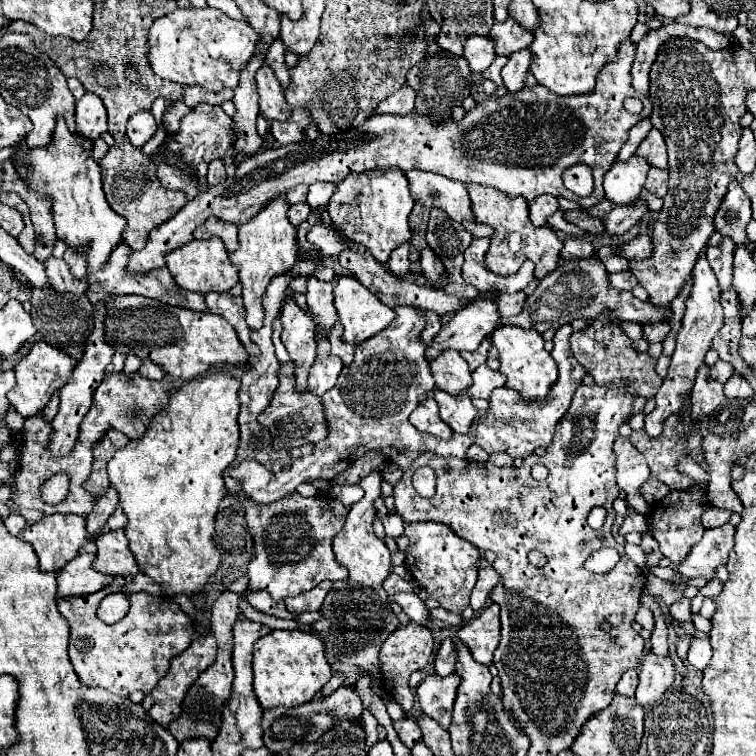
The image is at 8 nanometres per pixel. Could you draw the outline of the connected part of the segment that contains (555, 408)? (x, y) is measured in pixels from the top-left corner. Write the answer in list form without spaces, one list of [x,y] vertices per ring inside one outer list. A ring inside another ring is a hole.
[[[563,325],[563,327],[557,329],[557,333],[553,337],[555,347],[551,351],[551,357],[555,359],[555,363],[559,367],[559,379],[557,379],[557,383],[553,387],[553,395],[549,399],[543,399],[541,403],[525,403],[521,399],[521,395],[515,395],[515,391],[509,391],[507,387],[499,387],[497,391],[493,391],[493,395],[489,399],[491,407],[479,419],[477,429],[475,429],[475,443],[481,449],[485,449],[489,455],[505,451],[513,459],[525,459],[525,457],[533,455],[533,451],[537,447],[547,447],[551,443],[557,421],[567,413],[571,399],[573,399],[573,393],[577,391],[583,375],[587,373],[569,349],[571,333],[573,333],[573,327]]]

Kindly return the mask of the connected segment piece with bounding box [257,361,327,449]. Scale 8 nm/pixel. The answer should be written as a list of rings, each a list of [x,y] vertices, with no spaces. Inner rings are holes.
[[[281,363],[279,369],[279,387],[275,389],[269,407],[257,417],[257,421],[271,434],[274,449],[292,449],[305,443],[319,443],[327,437],[327,423],[323,417],[323,407],[319,397],[303,393],[297,395],[293,391],[293,363]]]

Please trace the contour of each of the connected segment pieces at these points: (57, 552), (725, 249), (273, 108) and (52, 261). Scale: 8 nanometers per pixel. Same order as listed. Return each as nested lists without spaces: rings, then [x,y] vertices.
[[[63,513],[45,515],[41,521],[27,525],[25,531],[21,533],[21,537],[23,537],[23,541],[31,543],[31,547],[35,549],[41,571],[57,571],[57,569],[65,567],[65,563],[69,563],[71,559],[77,557],[77,549],[83,547],[87,541],[91,541],[91,537],[85,529],[85,517],[63,515]]]
[[[723,239],[719,247],[707,249],[705,255],[719,279],[721,291],[731,289],[731,279],[733,279],[733,259],[735,253],[735,243],[729,243],[729,239]]]
[[[263,65],[257,71],[255,81],[257,81],[259,111],[261,111],[261,115],[265,119],[269,119],[269,121],[273,121],[273,119],[279,119],[279,121],[289,119],[291,107],[285,103],[285,95],[281,91],[281,85],[275,81],[275,75],[273,75],[271,67]]]
[[[49,257],[45,259],[45,271],[47,271],[47,279],[49,279],[49,285],[55,289],[55,291],[69,291],[73,295],[83,295],[85,293],[85,287],[87,287],[87,281],[85,279],[75,279],[69,271],[69,265],[63,261],[63,259],[57,259],[57,257]]]

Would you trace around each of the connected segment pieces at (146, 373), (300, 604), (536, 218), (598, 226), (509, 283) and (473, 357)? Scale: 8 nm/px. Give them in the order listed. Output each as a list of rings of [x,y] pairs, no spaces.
[[[143,363],[139,367],[139,375],[145,379],[163,379],[165,371],[161,371],[161,367],[157,367],[155,363]]]
[[[323,581],[319,583],[313,591],[307,591],[305,595],[297,595],[297,597],[289,597],[285,599],[285,605],[287,605],[287,611],[293,611],[293,613],[303,613],[303,611],[319,611],[321,609],[321,603],[325,599],[325,595],[329,593],[331,589],[331,581]]]
[[[539,195],[531,205],[531,221],[535,227],[545,227],[547,225],[547,217],[551,217],[553,213],[557,213],[559,209],[559,201],[553,195]]]
[[[565,211],[565,219],[573,225],[577,225],[579,229],[591,233],[591,235],[601,235],[605,233],[605,227],[601,223],[601,219],[591,217],[587,211]]]
[[[489,237],[473,239],[473,243],[465,251],[465,263],[463,263],[463,279],[467,283],[473,283],[481,293],[485,291],[517,293],[523,291],[533,281],[533,263],[525,263],[523,275],[513,275],[513,279],[495,275],[485,265],[487,249],[489,249]]]
[[[485,339],[477,351],[473,351],[473,353],[467,353],[467,351],[465,351],[463,359],[469,363],[469,369],[471,369],[471,371],[475,371],[479,365],[483,365],[483,363],[487,361],[487,351],[489,351],[489,349],[491,349],[491,341]]]

